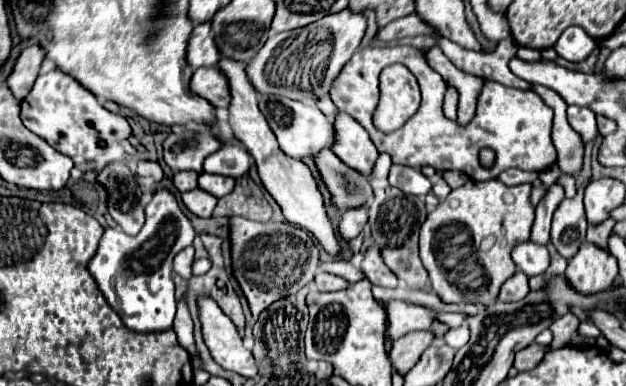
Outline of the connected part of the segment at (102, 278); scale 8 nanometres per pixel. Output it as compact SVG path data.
M158 190L152 196L152 202L146 206L146 222L136 236L130 236L122 230L106 228L106 232L102 236L102 242L98 246L98 254L90 260L90 274L94 274L100 290L106 296L106 300L110 302L110 306L118 312L118 316L122 318L122 322L130 330L156 332L156 330L166 330L166 328L172 326L172 320L174 320L174 314L176 314L172 260L184 246L192 244L194 236L196 236L196 232L194 232L190 220L180 210L176 198L166 190Z

